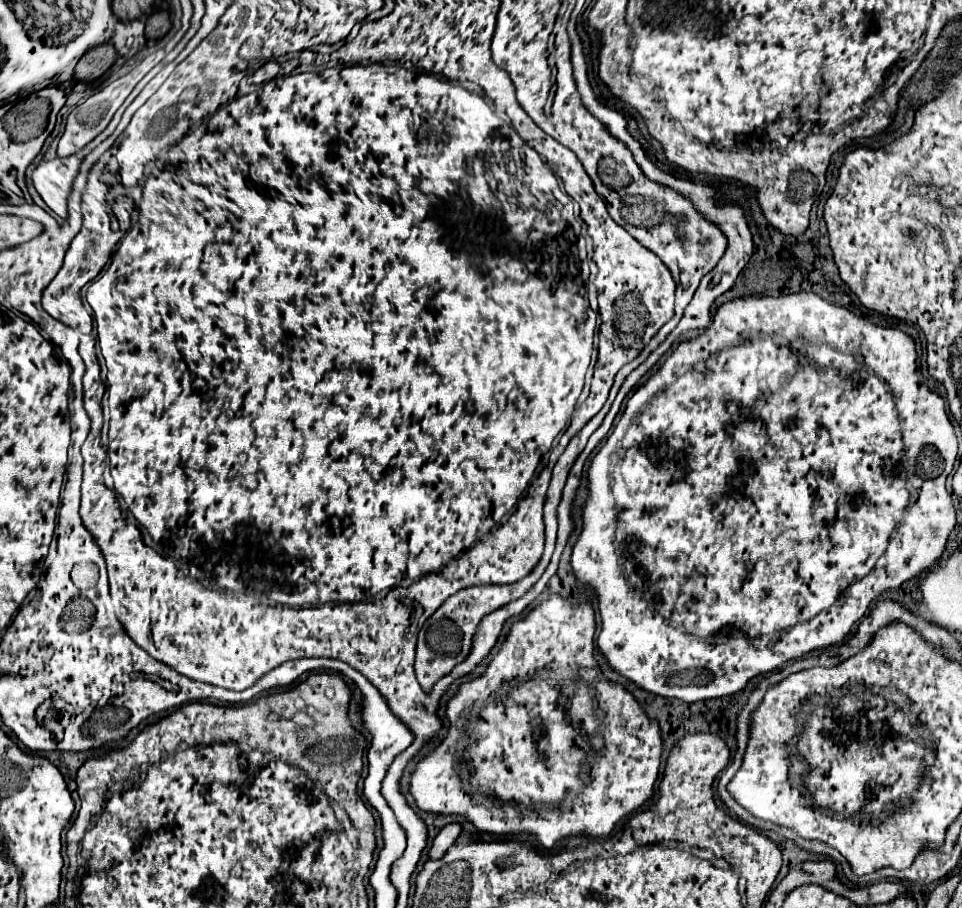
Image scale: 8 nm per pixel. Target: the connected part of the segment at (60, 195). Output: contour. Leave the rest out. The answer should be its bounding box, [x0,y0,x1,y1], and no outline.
[32,146,90,218]

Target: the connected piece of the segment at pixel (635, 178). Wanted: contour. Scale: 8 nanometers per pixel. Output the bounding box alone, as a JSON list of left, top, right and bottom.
[596,140,726,324]

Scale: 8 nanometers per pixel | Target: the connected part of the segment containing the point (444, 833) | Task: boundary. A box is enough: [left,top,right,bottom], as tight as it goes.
[428,824,462,860]

